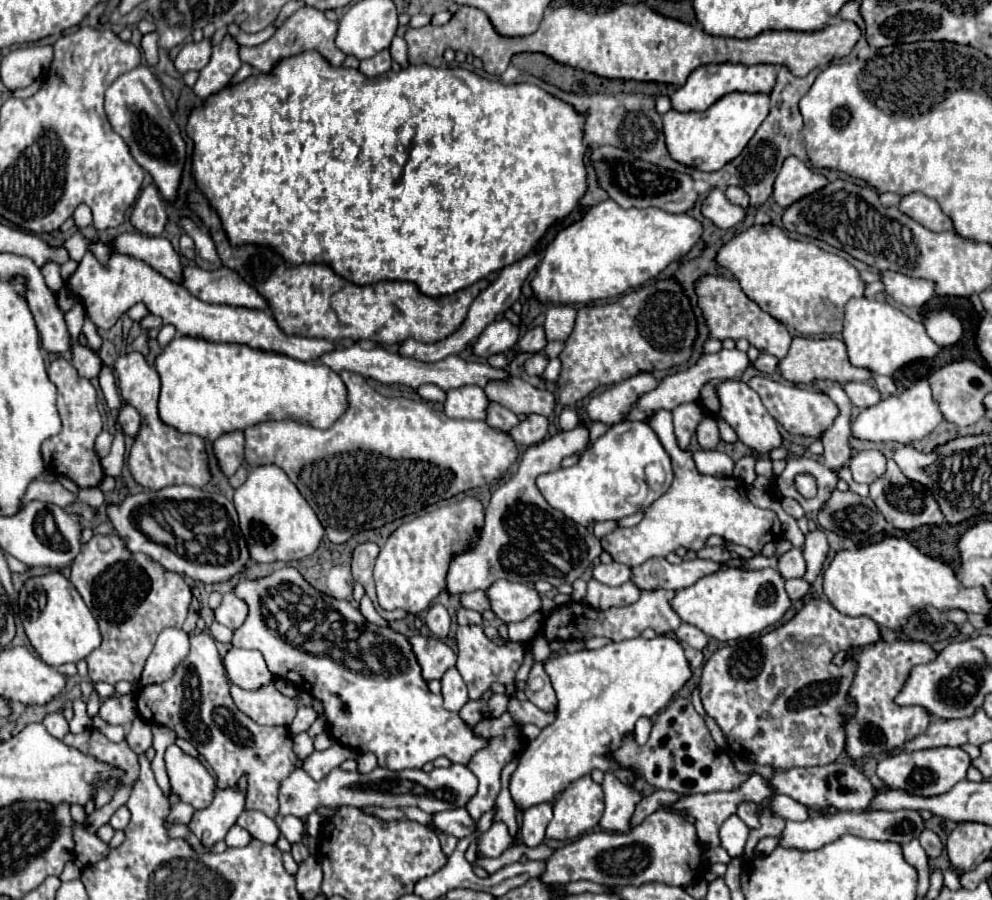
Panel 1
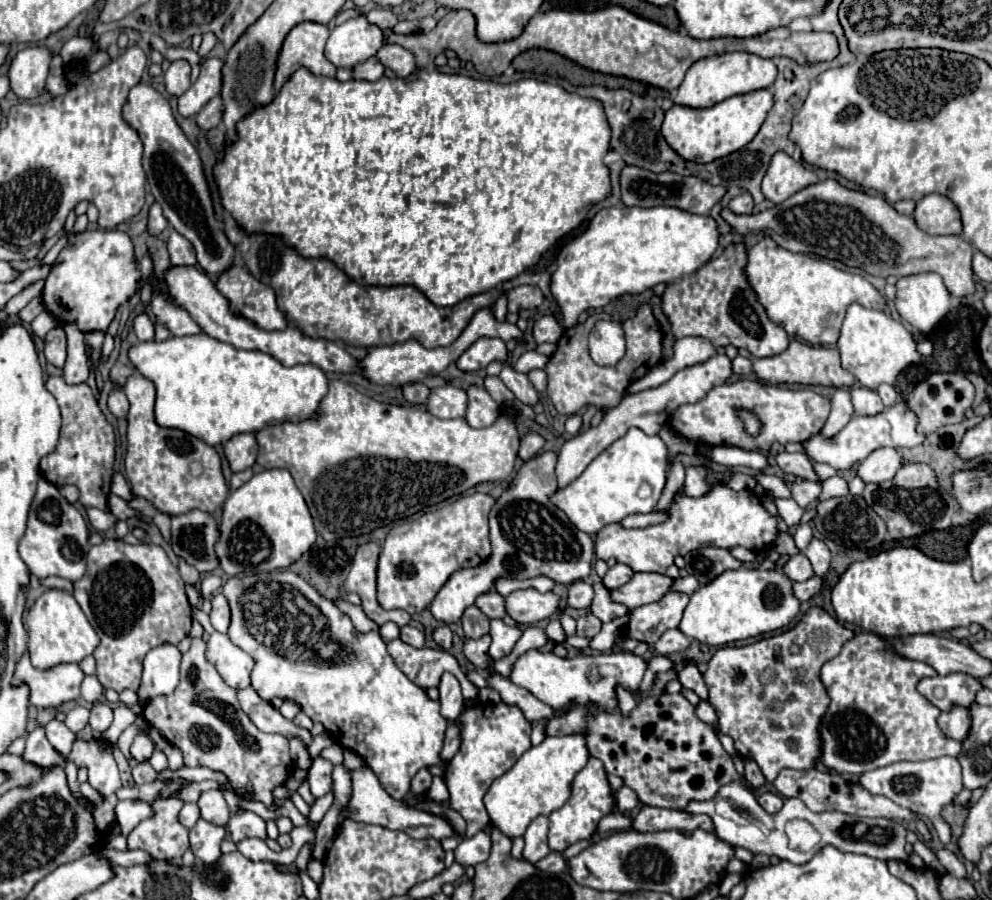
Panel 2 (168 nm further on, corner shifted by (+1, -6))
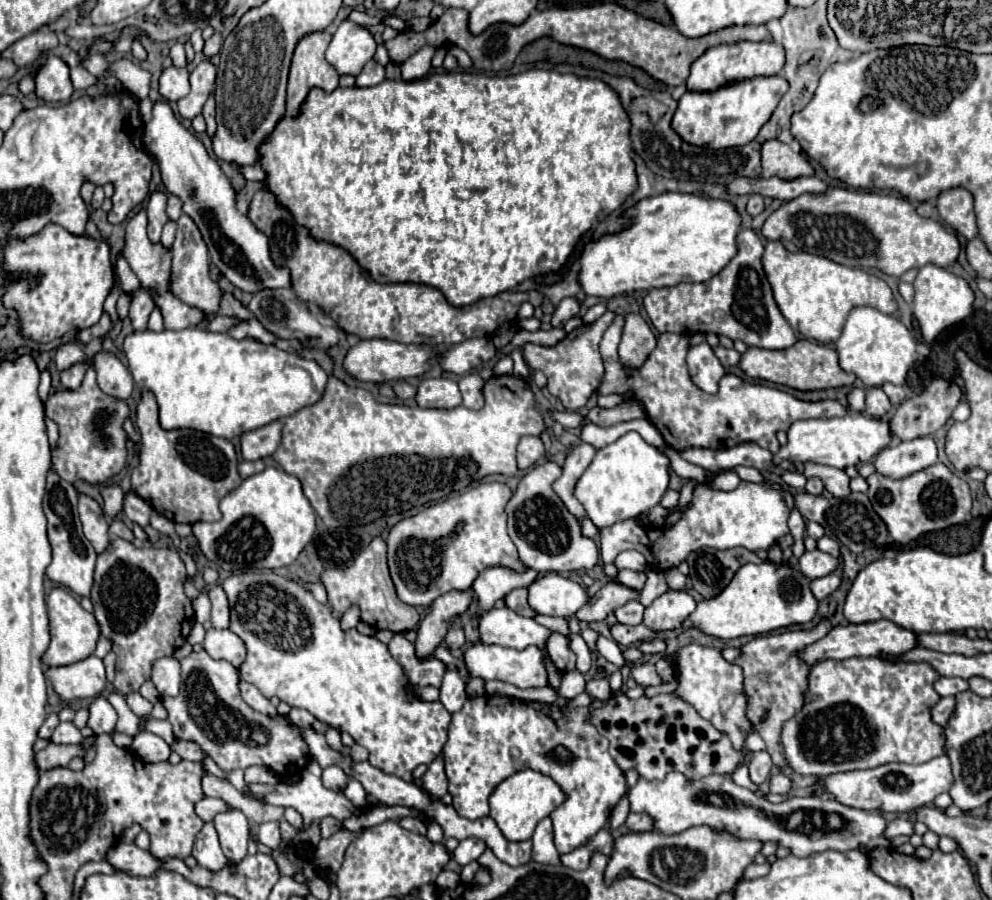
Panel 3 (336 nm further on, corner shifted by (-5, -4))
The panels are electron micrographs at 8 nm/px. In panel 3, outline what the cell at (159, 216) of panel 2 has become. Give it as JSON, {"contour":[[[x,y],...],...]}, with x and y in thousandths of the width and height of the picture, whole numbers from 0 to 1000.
{"contour":[[[169,217],[169,228],[167,228],[167,239],[171,246],[177,246],[183,239],[183,226],[179,226],[179,219]]]}

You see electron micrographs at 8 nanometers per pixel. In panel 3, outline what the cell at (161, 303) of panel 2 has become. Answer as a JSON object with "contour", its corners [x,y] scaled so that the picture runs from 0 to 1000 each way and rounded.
{"contour":[[[218,350],[218,352],[210,354],[208,366],[210,366],[210,368],[218,368],[218,370],[226,370],[226,368],[228,368],[230,363],[234,363],[234,361],[236,361],[234,354],[228,354],[226,350]]]}

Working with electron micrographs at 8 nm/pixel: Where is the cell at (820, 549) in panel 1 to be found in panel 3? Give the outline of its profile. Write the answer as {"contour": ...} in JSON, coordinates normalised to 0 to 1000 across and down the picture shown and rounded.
{"contour":[[[833,594],[829,599],[825,599],[825,610],[839,617],[839,619],[847,619],[847,606],[841,599],[833,597]]]}

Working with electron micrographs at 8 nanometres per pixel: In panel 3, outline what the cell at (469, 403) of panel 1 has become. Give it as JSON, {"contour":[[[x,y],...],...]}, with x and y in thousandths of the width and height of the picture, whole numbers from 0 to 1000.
{"contour":[[[427,421],[421,428],[421,450],[438,454],[458,454],[466,450],[466,437],[456,421]]]}

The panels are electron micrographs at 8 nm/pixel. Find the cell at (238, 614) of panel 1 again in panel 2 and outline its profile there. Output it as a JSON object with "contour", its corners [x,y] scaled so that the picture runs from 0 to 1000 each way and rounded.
{"contour":[[[218,659],[214,663],[214,679],[212,679],[212,690],[214,690],[214,697],[222,703],[228,703],[230,701],[230,694],[232,694],[232,674],[230,674],[230,668],[224,659]]]}

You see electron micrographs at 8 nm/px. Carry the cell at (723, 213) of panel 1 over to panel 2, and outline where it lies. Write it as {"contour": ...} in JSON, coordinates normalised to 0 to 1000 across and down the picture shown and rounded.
{"contour":[[[841,199],[821,203],[800,214],[786,228],[760,239],[740,239],[736,232],[728,234],[736,252],[746,259],[770,259],[794,279],[825,283],[847,290],[855,297],[871,299],[881,308],[921,306],[942,301],[952,310],[952,317],[962,330],[980,328],[980,281],[982,274],[968,261],[938,261],[929,257],[921,241],[907,239],[889,217],[875,217],[849,208]]]}

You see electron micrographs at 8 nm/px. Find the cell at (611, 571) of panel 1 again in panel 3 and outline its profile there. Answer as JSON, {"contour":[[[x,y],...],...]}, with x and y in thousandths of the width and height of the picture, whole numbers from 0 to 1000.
{"contour":[[[625,632],[623,639],[621,639],[621,646],[625,646],[627,650],[633,650],[633,652],[639,652],[639,654],[645,657],[649,652],[651,639],[643,637],[643,634],[635,634],[635,632]]]}

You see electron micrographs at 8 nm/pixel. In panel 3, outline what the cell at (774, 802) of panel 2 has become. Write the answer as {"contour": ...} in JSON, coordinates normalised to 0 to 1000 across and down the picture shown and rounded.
{"contour":[[[780,857],[778,863],[776,863],[776,881],[782,881],[782,883],[794,883],[796,879],[796,866],[792,859],[788,857]]]}

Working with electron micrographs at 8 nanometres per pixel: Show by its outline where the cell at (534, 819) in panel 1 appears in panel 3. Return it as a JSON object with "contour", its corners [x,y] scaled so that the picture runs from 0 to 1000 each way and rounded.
{"contour":[[[548,908],[542,917],[540,923],[536,928],[536,954],[542,959],[550,959],[550,961],[563,961],[563,946],[558,941],[558,932],[556,932],[556,912],[552,908]]]}

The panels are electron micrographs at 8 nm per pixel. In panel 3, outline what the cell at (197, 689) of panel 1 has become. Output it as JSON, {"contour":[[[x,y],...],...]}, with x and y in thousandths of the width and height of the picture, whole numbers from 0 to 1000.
{"contour":[[[206,721],[194,723],[181,737],[183,737],[181,770],[177,774],[163,777],[165,788],[169,790],[169,801],[175,808],[177,821],[194,823],[194,826],[202,828],[202,832],[208,839],[212,839],[218,846],[218,850],[226,857],[252,852],[252,850],[266,850],[284,863],[288,859],[288,848],[310,848],[310,843],[313,843],[310,830],[308,830],[306,821],[300,817],[300,812],[296,808],[292,808],[292,803],[286,794],[280,794],[280,799],[272,799],[260,790],[256,792],[250,783],[246,783],[246,779],[242,774],[242,766],[240,766],[242,748],[236,741],[232,741],[232,737],[214,732]]]}

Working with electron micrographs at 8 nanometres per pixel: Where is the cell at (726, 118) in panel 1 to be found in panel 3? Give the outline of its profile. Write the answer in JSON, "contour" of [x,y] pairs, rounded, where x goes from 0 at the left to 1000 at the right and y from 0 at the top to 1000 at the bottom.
{"contour":[[[786,83],[736,92],[720,103],[692,101],[683,112],[683,121],[677,132],[677,143],[688,152],[688,157],[696,161],[716,161],[718,166],[752,161],[764,150],[768,137],[776,132],[780,119],[792,101],[794,92]]]}

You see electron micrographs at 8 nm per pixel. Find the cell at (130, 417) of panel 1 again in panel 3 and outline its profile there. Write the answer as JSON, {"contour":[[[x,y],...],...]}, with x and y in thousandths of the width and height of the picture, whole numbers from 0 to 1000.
{"contour":[[[99,392],[95,399],[95,410],[99,417],[99,428],[107,439],[123,446],[127,446],[133,439],[135,421],[129,414],[129,410],[121,403],[121,399],[117,399],[113,392]]]}

